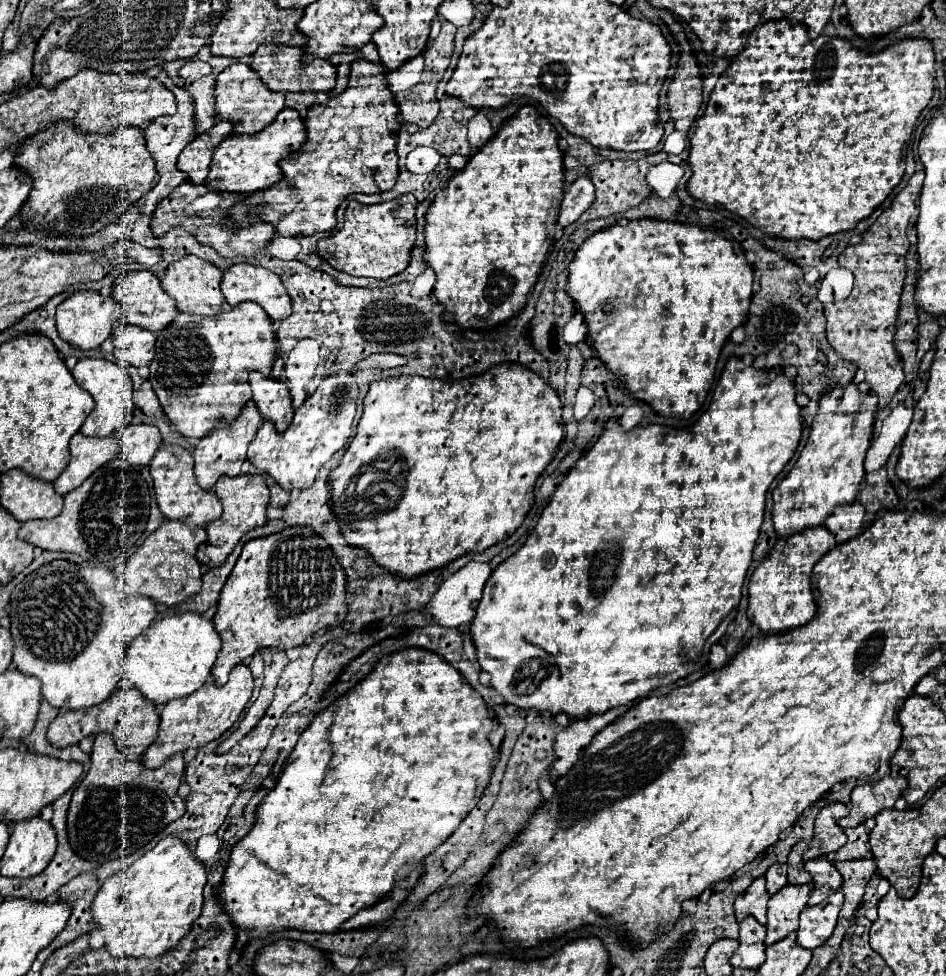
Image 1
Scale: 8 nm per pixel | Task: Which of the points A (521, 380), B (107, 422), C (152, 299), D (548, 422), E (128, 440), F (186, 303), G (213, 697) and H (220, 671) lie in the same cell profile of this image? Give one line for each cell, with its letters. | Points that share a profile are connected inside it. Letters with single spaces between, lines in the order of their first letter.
A D
B
C
E
F
G
H

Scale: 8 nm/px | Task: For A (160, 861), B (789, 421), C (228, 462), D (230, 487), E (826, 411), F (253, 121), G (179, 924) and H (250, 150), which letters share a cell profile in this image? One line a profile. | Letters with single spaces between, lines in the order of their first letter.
A G
B
C
D
E
F
H

